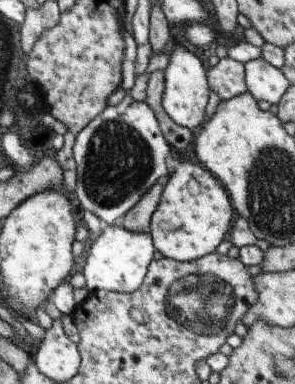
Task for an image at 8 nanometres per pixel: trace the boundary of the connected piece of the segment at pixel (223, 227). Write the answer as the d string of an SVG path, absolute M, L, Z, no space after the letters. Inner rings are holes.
M184 163L176 167L174 173L170 173L169 180L165 183L162 195L156 211L152 214L149 234L152 236L154 247L162 253L164 258L175 261L200 260L228 239L229 229L237 218L237 214L230 201L226 188L221 185L208 170L196 163Z

